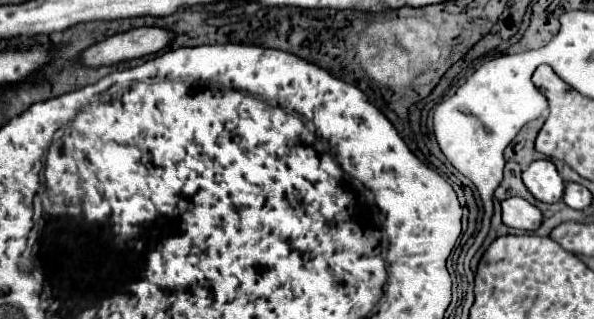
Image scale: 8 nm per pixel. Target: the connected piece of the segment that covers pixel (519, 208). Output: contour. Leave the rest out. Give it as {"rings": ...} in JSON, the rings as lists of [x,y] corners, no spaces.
{"rings":[[[511,197],[501,203],[503,209],[503,223],[513,229],[523,229],[523,231],[535,231],[543,223],[541,211],[525,201],[523,197]]]}

